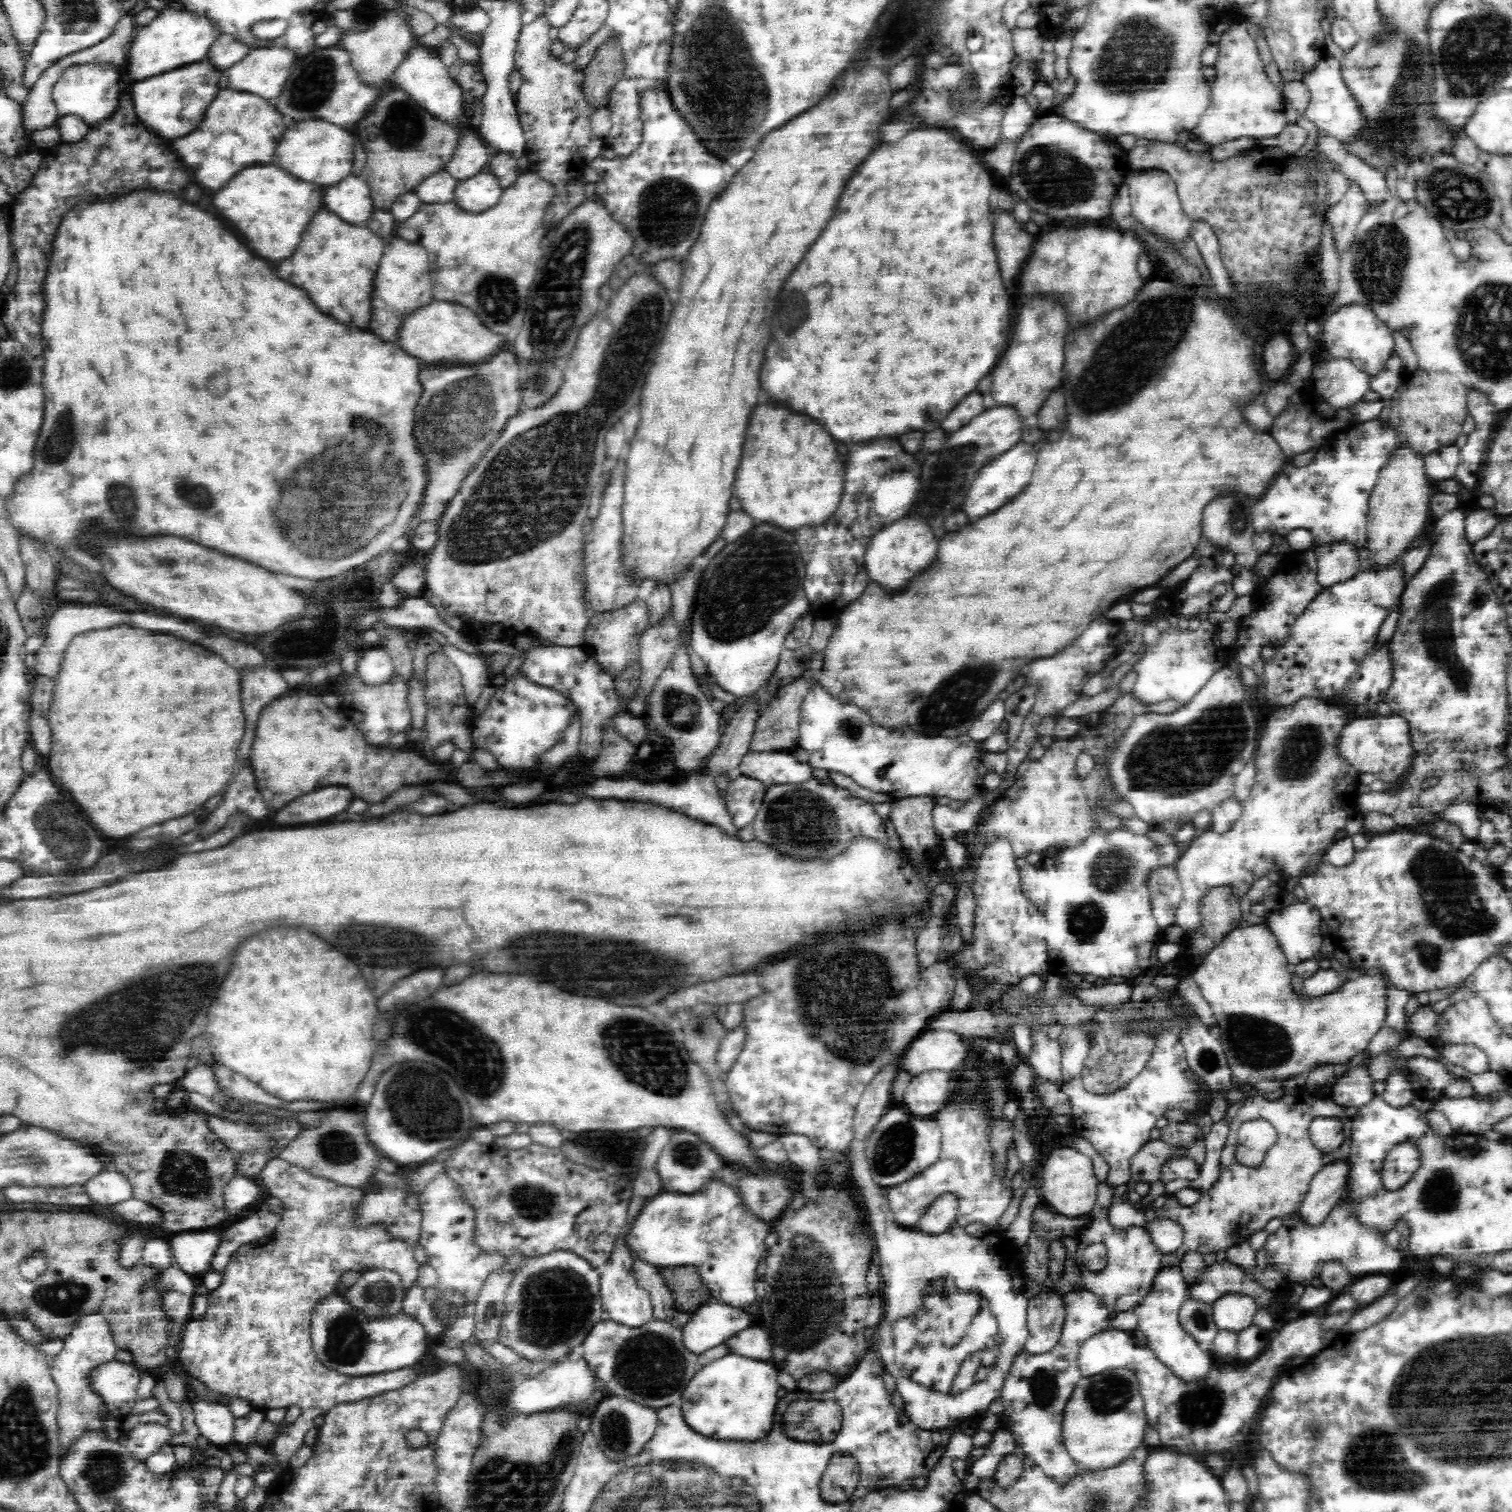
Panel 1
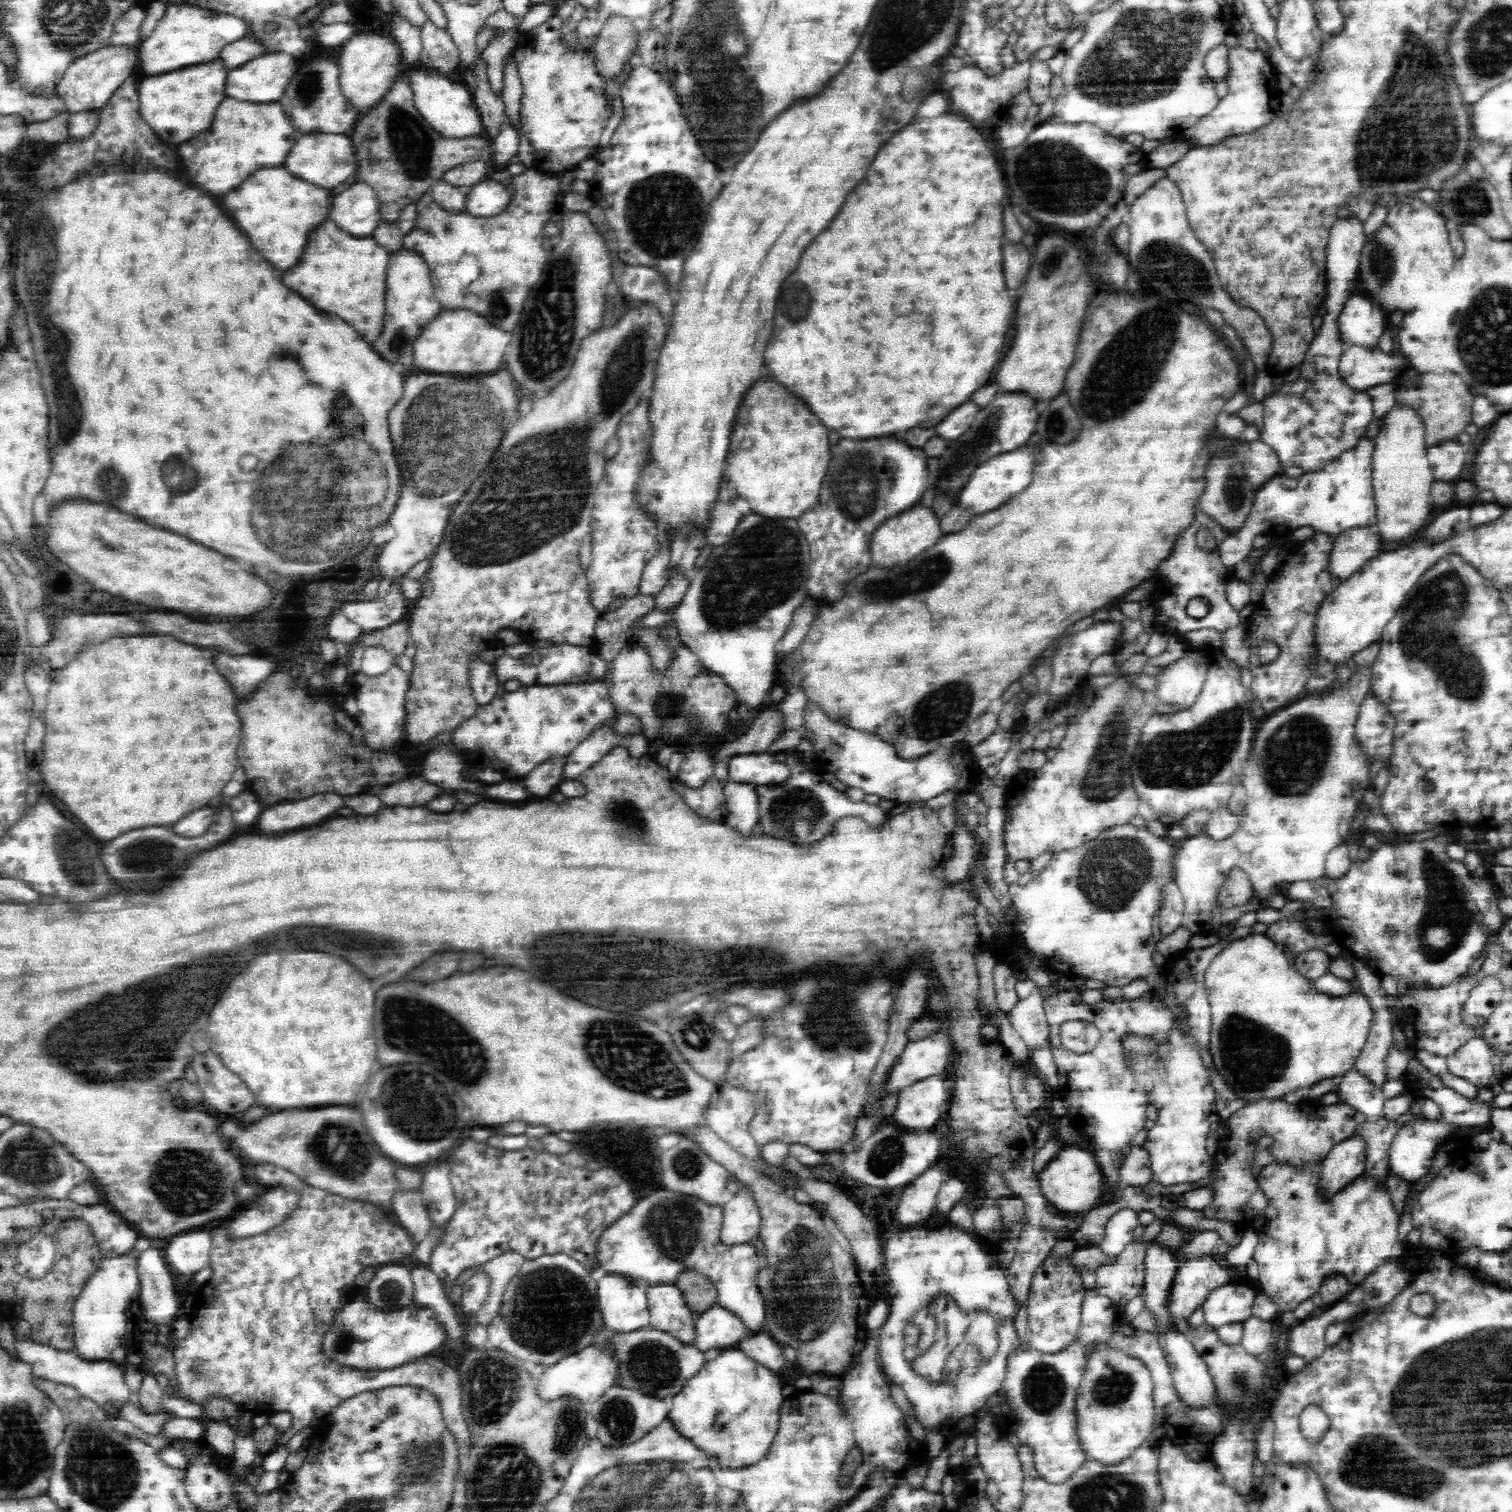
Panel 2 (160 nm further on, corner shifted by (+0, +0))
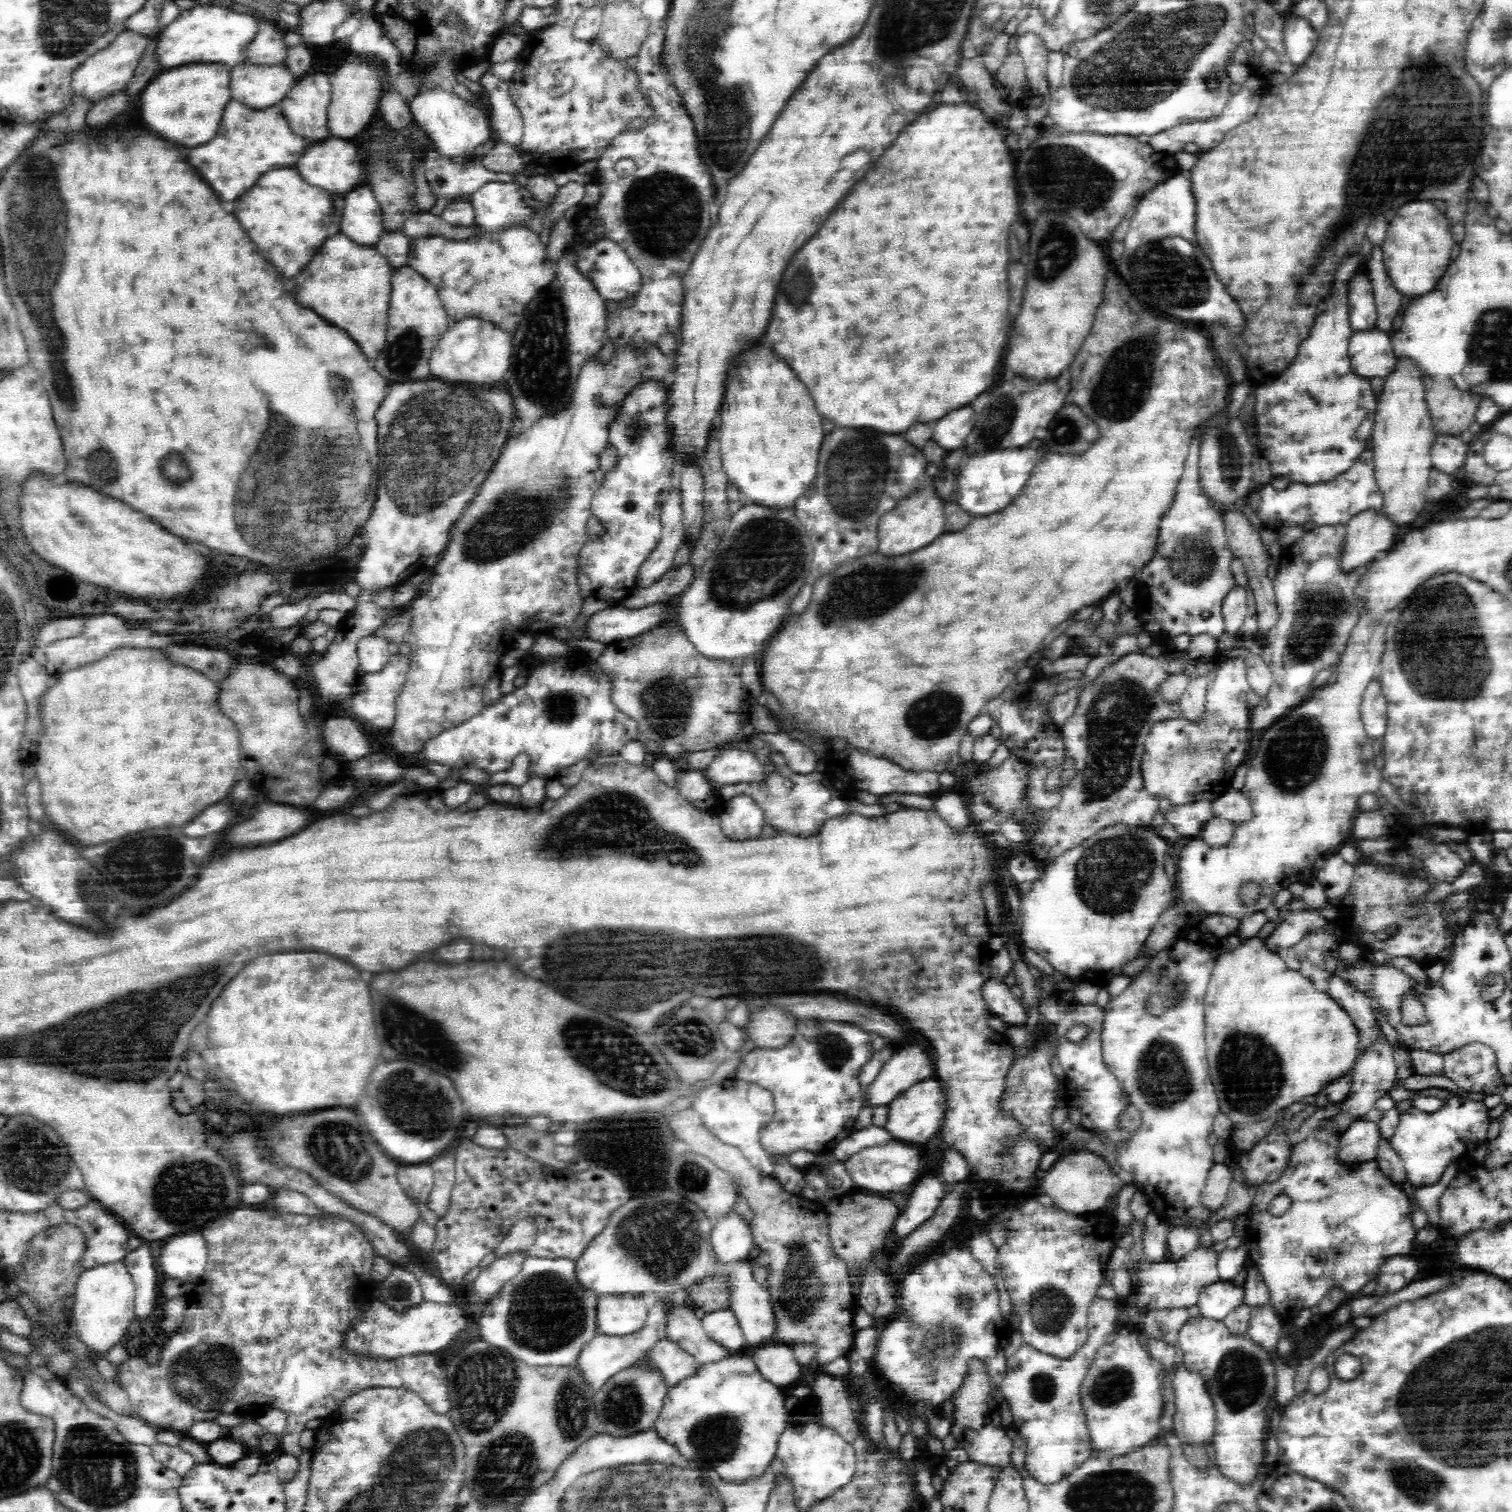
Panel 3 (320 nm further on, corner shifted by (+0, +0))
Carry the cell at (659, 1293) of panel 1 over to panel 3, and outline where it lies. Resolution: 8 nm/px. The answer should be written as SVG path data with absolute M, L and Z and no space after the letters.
M674 1303L674 1308L667 1316L667 1338L677 1342L688 1354L691 1354L699 1367L712 1361L721 1361L730 1356L726 1348L715 1343L704 1330L701 1320L695 1316L694 1310L685 1308L683 1304Z

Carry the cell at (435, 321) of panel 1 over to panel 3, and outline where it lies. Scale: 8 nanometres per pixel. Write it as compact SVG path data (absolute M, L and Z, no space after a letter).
M476 317L451 322L449 327L431 352L429 363L432 378L482 388L492 388L495 384L504 383L503 376L509 368L512 352L512 332L504 332L494 324Z

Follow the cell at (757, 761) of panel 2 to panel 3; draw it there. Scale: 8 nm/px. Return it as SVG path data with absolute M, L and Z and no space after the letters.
M736 747L718 748L719 754L715 755L713 762L704 770L705 778L714 787L723 785L747 783L764 783L763 767L760 766L754 751L742 752Z

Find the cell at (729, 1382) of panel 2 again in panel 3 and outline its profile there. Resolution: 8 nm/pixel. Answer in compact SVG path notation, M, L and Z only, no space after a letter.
M732 1356L732 1358L726 1358L721 1361L712 1361L710 1364L705 1364L696 1370L696 1373L681 1382L678 1382L676 1386L670 1387L667 1392L665 1399L662 1402L662 1408L656 1422L654 1422L654 1430L658 1433L658 1437L666 1440L668 1444L672 1444L678 1453L682 1454L686 1460L693 1460L694 1464L698 1465L698 1468L702 1470L714 1470L716 1474L730 1484L742 1484L743 1482L750 1480L753 1477L757 1477L763 1473L769 1466L771 1460L777 1454L777 1446L779 1436L786 1430L788 1411L784 1407L784 1401L786 1396L782 1394L781 1388L776 1385L772 1385L769 1381L766 1381L761 1373L757 1370L755 1362L751 1358L738 1358L738 1356Z

